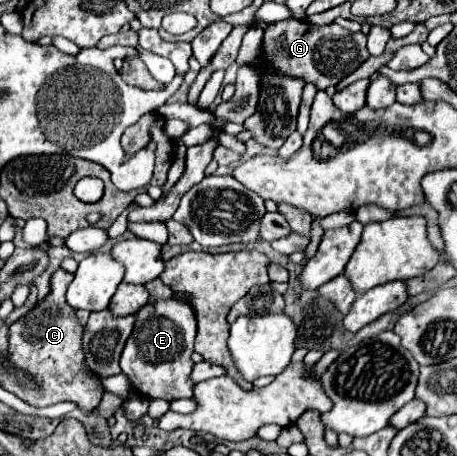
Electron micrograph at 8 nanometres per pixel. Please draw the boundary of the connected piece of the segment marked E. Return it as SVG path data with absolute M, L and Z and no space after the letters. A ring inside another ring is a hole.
M159 278L145 284L151 296L157 296L155 304L145 304L137 312L135 328L121 354L121 370L129 378L131 388L147 398L163 398L167 402L193 396L193 340L197 334L197 320L187 302L175 298L173 290L167 290Z

